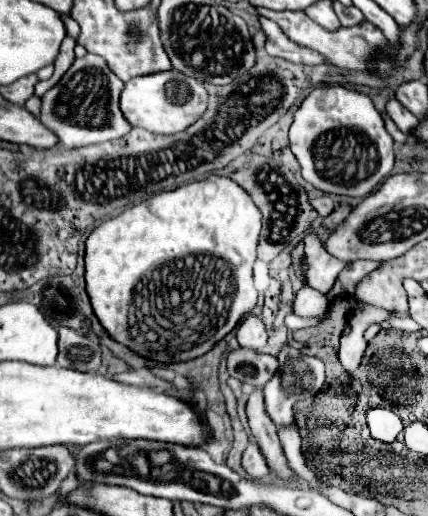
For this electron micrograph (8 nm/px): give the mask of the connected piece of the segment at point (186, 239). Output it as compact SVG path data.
M213 174L207 180L191 182L177 190L151 196L145 202L119 214L117 218L105 220L101 226L97 226L89 234L89 238L85 242L85 246L87 246L87 250L85 250L85 284L87 286L85 288L87 288L89 300L91 300L91 308L97 316L97 320L101 322L101 326L107 330L107 334L115 342L127 346L137 356L143 356L157 364L173 364L173 362L187 362L187 360L199 358L199 356L207 354L219 340L223 340L237 326L237 322L245 314L249 314L257 304L257 290L253 286L253 262L255 262L255 248L257 248L259 232L261 232L259 208L255 208L255 204L251 204L251 196L247 192L243 192L243 188L239 188L239 184L235 184L233 180L227 180L225 176Z

